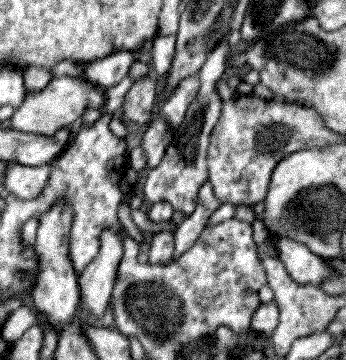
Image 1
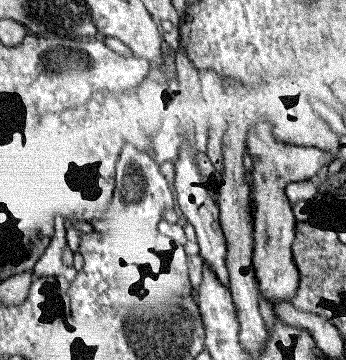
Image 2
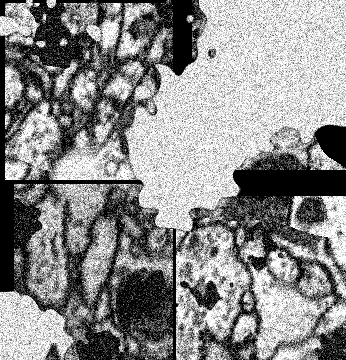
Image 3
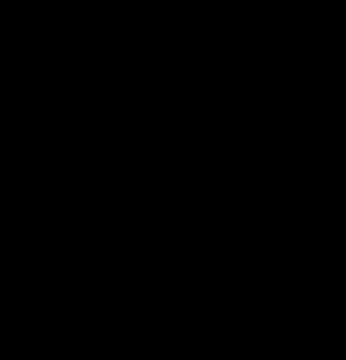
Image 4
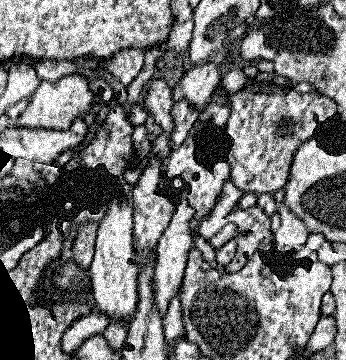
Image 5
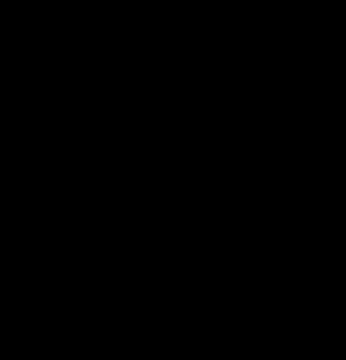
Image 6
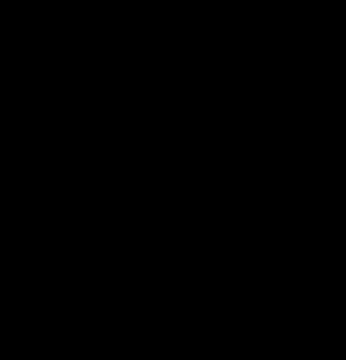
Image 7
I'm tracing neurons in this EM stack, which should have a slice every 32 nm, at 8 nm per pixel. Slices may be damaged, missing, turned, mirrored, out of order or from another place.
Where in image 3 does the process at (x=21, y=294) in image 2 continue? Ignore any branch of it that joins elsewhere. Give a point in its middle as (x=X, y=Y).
(x=314, y=282)

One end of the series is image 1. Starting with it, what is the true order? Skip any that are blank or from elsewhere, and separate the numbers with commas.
1, 3, 5, 2

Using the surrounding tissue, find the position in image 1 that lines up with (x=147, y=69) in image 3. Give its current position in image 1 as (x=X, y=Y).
(x=204, y=85)

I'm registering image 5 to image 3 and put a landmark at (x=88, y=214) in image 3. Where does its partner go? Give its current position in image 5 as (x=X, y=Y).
(x=155, y=230)

